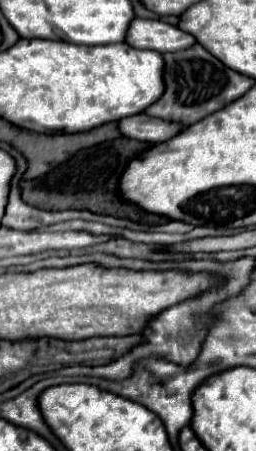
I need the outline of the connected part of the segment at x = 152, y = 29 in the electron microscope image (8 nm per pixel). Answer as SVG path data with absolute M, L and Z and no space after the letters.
M144 18L132 20L132 24L126 30L124 42L134 48L146 48L156 52L174 52L196 44L194 36L182 32L178 26L166 24L162 20L144 20Z

